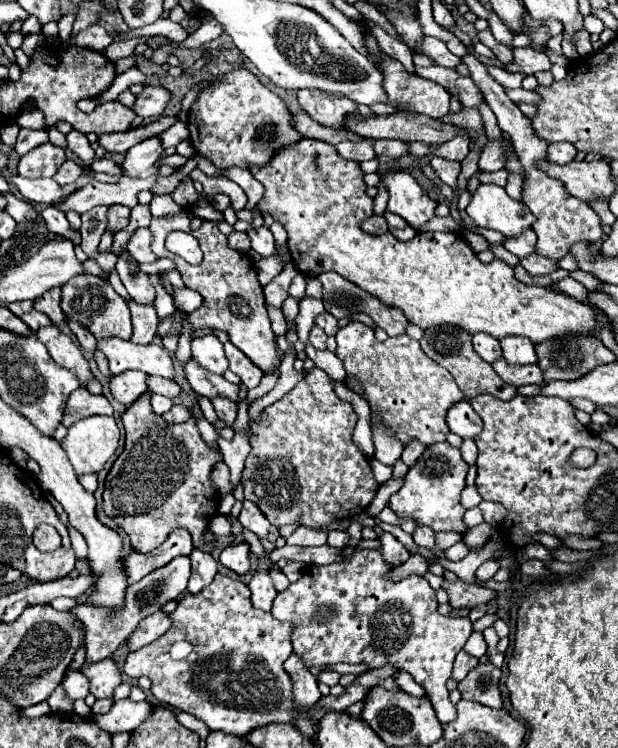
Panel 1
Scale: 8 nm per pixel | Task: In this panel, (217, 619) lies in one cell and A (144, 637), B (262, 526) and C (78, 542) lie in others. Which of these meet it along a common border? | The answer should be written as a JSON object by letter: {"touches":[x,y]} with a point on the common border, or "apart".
{"A":{"touches":[157,638]},"B":"apart","C":"apart"}

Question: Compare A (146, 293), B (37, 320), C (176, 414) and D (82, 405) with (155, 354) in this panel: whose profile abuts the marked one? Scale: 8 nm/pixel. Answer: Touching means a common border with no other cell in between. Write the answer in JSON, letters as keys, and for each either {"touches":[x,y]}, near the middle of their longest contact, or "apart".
{"A":"apart","B":"apart","C":"apart","D":"apart"}

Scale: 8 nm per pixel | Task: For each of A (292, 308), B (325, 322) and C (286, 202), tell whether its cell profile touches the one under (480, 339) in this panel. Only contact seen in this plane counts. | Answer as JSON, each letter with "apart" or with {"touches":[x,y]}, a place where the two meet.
{"A":"apart","B":"apart","C":{"touches":[486,333]}}

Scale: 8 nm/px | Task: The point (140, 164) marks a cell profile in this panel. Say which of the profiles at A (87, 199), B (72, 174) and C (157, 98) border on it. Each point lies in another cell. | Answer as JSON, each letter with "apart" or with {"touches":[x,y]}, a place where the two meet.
{"A":{"touches":[140,177]},"B":"apart","C":"apart"}

